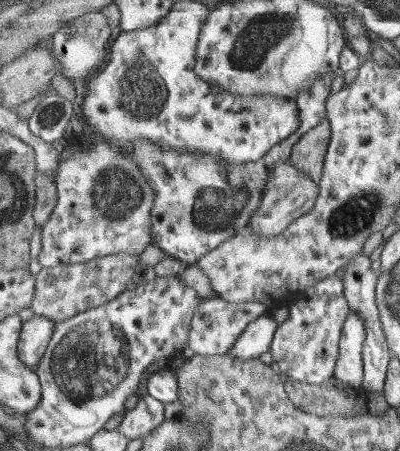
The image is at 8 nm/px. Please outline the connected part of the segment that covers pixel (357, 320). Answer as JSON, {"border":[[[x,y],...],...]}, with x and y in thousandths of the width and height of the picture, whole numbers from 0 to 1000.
{"border":[[[888,692],[875,694],[860,718],[853,749],[853,780],[845,785],[838,836],[898,860],[910,849],[910,756],[915,729],[910,712]]]}

